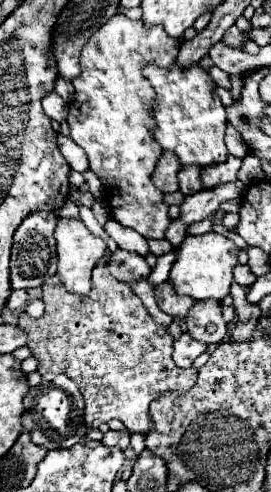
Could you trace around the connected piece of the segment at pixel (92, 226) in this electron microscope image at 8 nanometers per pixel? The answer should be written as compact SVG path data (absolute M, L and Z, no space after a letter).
M78 206L79 215L81 220L84 222L86 227L94 234L95 236L100 236L108 244L108 249L110 251L115 251L118 248L118 245L106 234L103 226L101 226L95 219L91 209L85 206Z

